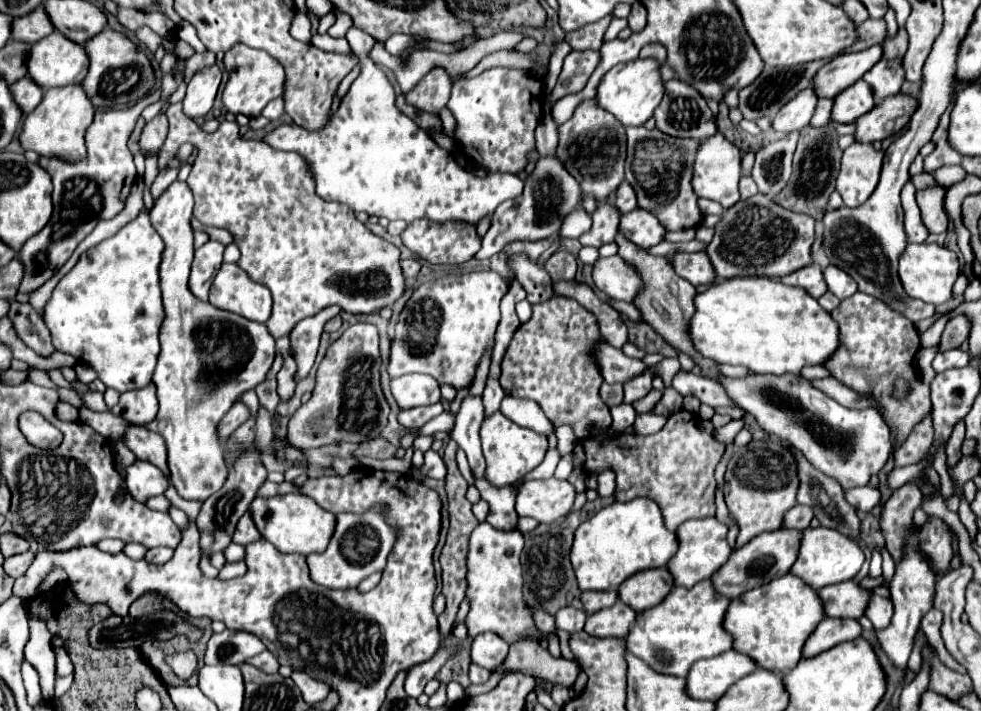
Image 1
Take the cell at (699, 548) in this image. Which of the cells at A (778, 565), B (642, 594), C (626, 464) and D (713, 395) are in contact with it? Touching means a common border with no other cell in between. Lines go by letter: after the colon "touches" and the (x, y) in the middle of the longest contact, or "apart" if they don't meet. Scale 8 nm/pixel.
A: touches (722, 565)
B: touches (671, 575)
C: touches (693, 519)
D: apart

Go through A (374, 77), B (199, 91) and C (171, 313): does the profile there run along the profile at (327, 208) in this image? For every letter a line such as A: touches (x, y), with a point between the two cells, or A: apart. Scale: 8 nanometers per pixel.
A: touches (309, 173)
B: touches (184, 113)
C: touches (192, 195)

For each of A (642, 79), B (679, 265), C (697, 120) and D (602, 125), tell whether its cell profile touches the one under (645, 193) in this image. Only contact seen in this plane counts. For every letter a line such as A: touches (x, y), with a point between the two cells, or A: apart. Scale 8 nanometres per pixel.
A: touches (635, 126)
B: apart
C: touches (676, 136)
D: touches (625, 154)

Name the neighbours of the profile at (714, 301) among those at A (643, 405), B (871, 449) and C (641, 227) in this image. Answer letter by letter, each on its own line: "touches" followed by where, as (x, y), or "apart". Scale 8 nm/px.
A: apart
B: touches (777, 374)
C: apart

